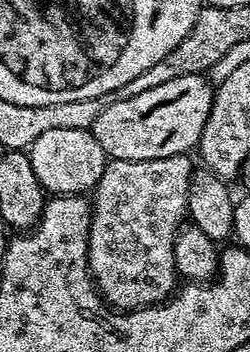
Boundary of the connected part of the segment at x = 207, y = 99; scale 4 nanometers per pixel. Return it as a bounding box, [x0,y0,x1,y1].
[90,74,215,161]

